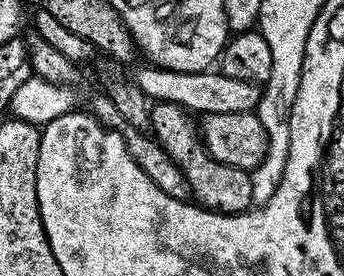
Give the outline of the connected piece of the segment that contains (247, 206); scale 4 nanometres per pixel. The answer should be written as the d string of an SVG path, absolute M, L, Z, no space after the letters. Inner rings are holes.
M161 102L152 106L150 130L170 160L180 169L191 197L205 210L215 210L218 214L243 214L244 211L253 209L251 173L227 166L210 157L204 141L200 139L197 123L188 118L192 119L189 111L183 107Z

